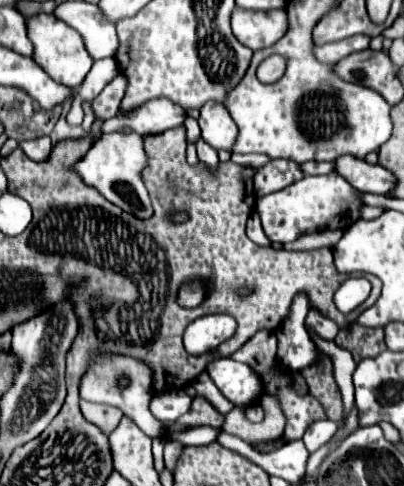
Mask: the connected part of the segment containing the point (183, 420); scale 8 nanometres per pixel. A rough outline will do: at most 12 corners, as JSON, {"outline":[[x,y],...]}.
{"outline":[[194,399],[192,409],[178,419],[176,429],[220,427],[224,415],[208,401]]}

